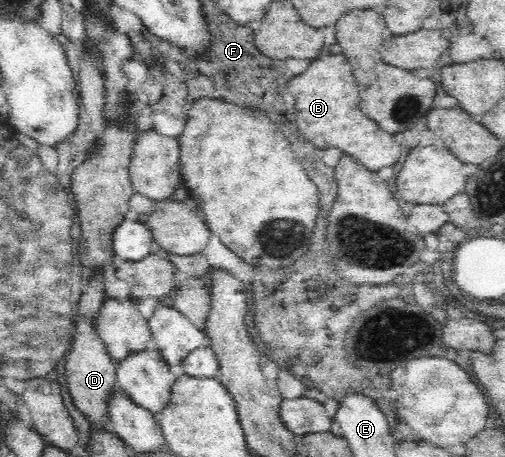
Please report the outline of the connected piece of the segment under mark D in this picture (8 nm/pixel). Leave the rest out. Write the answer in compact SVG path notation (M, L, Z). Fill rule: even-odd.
M94 274L85 279L82 296L79 300L77 314L76 335L72 344L72 352L65 362L66 388L72 397L74 406L88 418L91 428L104 430L108 422L112 422L110 404L112 398L119 391L116 364L107 352L104 341L97 332L100 308L104 304L105 284L101 274Z

